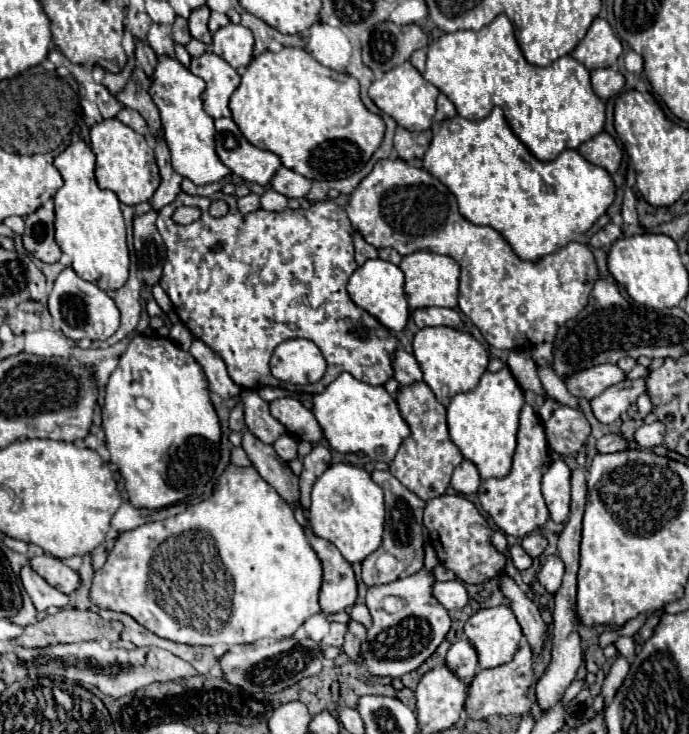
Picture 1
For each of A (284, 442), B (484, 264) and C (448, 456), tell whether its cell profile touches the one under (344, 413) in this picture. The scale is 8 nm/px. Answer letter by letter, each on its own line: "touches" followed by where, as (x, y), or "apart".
A: apart
B: apart
C: touches (407, 427)

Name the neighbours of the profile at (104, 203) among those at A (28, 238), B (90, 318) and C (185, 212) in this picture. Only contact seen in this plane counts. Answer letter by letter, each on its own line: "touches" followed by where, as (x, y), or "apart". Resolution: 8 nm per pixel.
A: touches (54, 231)
B: touches (87, 280)
C: apart

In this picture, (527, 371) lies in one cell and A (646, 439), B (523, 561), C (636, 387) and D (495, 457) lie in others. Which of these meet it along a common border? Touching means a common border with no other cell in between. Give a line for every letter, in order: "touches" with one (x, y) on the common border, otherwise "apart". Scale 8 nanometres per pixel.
A: apart
B: apart
C: apart
D: touches (515, 378)

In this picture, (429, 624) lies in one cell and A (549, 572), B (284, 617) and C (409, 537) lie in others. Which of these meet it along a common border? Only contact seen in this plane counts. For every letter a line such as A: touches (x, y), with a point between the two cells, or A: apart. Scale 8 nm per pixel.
A: apart
B: apart
C: touches (385, 583)

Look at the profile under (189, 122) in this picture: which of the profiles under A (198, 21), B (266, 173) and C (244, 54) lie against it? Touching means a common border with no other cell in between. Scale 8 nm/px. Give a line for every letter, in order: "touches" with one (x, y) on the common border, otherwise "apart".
A: apart
B: touches (215, 150)
C: apart

